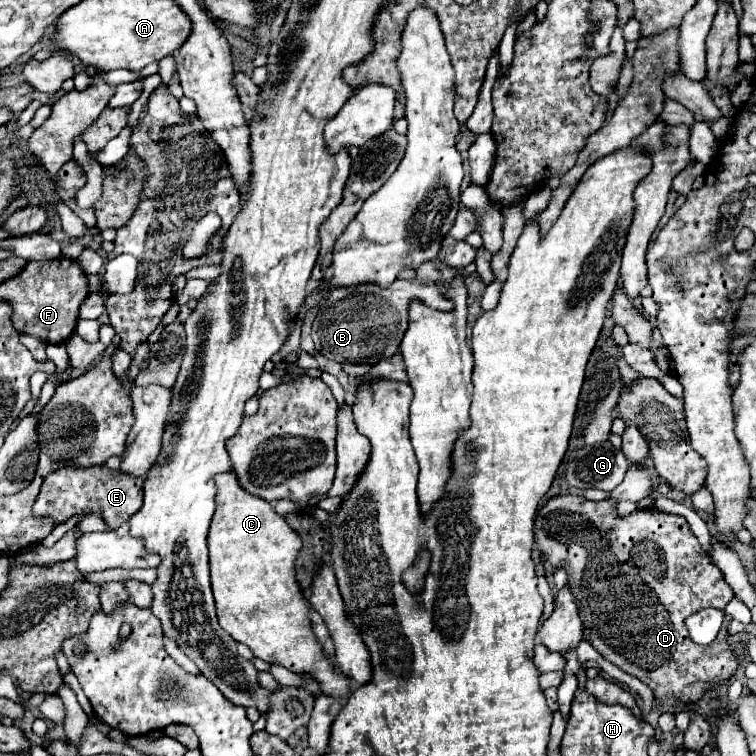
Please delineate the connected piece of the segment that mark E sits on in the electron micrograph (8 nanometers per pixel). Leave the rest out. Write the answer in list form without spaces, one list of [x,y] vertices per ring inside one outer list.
[[[94,467],[88,471],[82,469],[58,469],[46,477],[42,483],[40,495],[32,507],[34,517],[50,517],[54,525],[68,521],[70,517],[86,517],[98,515],[104,519],[110,531],[118,529],[126,523],[138,509],[142,507],[142,479],[126,477],[118,471],[110,471],[106,467]]]

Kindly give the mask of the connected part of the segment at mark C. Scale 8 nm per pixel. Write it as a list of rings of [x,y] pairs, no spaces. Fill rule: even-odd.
[[[226,471],[214,477],[216,483],[216,511],[208,531],[208,551],[210,551],[210,581],[216,601],[216,613],[220,627],[232,635],[238,643],[244,643],[252,649],[256,657],[266,663],[278,663],[294,673],[310,673],[318,679],[322,693],[330,697],[348,695],[350,681],[334,671],[334,665],[324,657],[322,647],[318,645],[310,619],[308,619],[308,603],[296,583],[294,577],[294,559],[302,547],[296,531],[288,527],[284,517],[276,515],[274,507],[258,497],[246,493],[238,481],[234,471]]]

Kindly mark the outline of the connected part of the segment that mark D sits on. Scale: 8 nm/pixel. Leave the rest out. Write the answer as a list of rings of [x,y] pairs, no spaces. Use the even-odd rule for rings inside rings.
[[[556,495],[550,497],[542,509],[538,509],[534,521],[534,541],[536,549],[554,569],[566,569],[568,585],[572,593],[576,593],[574,597],[578,597],[576,603],[580,607],[580,619],[584,623],[584,639],[610,663],[646,683],[654,691],[658,701],[664,701],[668,697],[678,697],[684,703],[696,701],[708,689],[708,683],[722,683],[734,675],[738,659],[728,641],[728,625],[732,617],[724,615],[724,627],[710,645],[694,643],[684,625],[686,617],[706,607],[724,611],[734,595],[732,589],[726,587],[722,571],[700,547],[684,517],[646,509],[618,519],[616,505],[612,501],[588,501],[576,495]],[[584,593],[594,595],[582,599]]]

